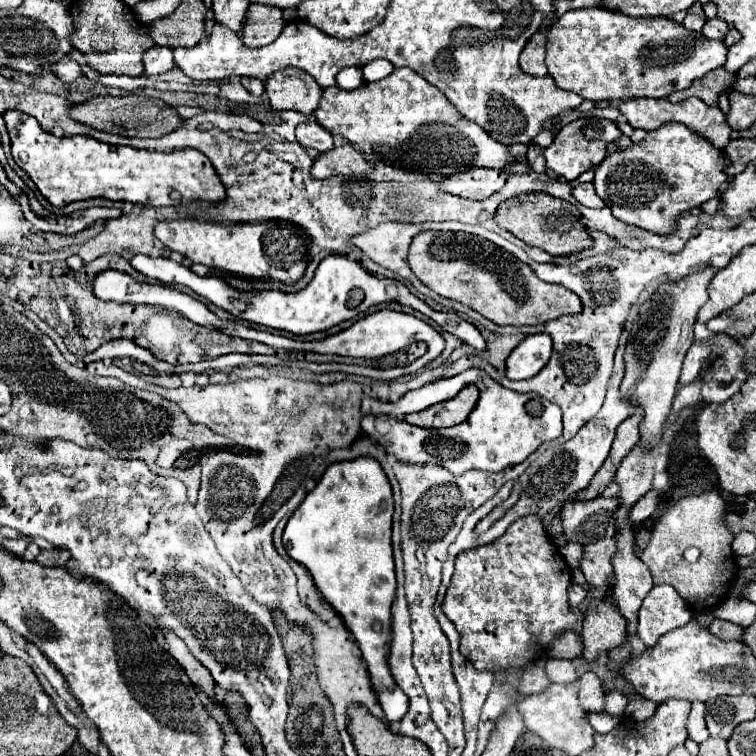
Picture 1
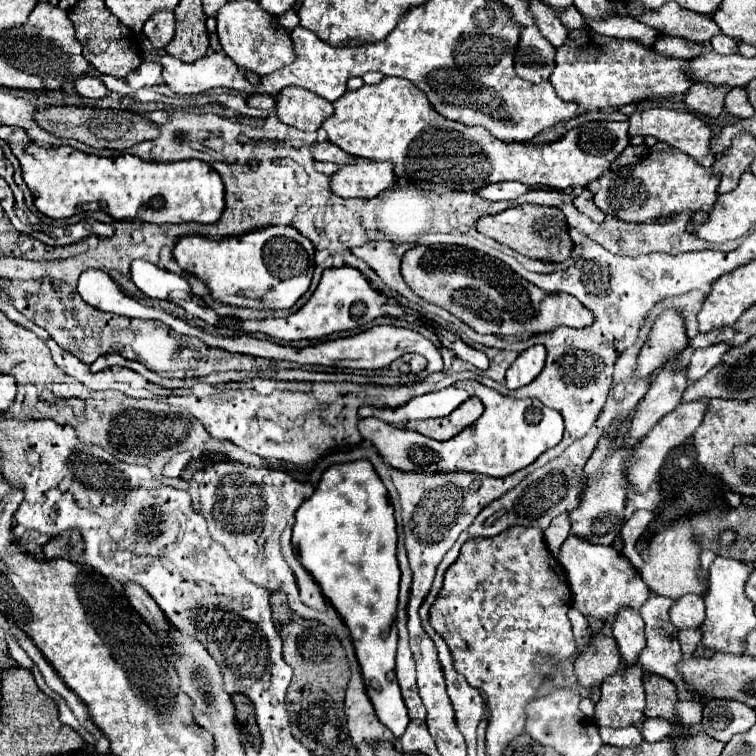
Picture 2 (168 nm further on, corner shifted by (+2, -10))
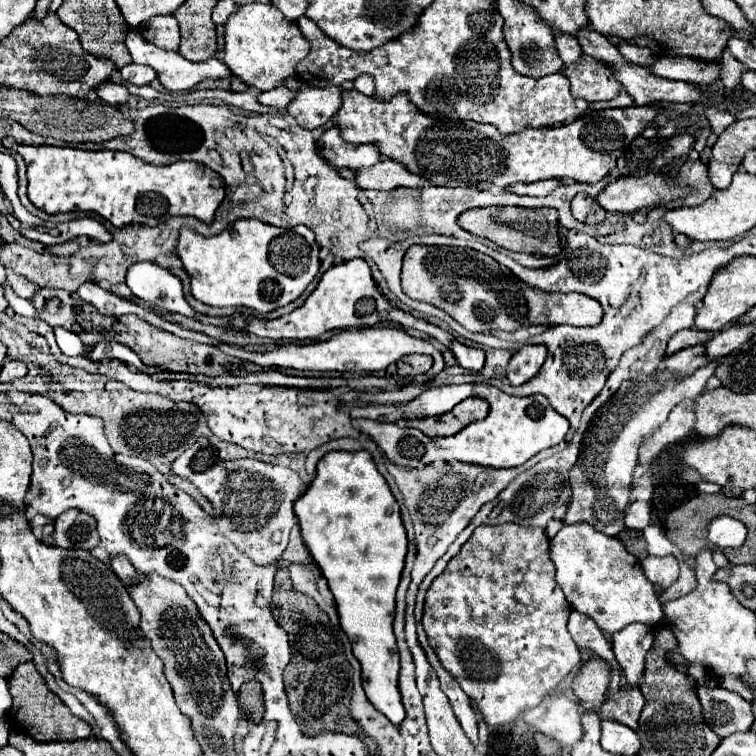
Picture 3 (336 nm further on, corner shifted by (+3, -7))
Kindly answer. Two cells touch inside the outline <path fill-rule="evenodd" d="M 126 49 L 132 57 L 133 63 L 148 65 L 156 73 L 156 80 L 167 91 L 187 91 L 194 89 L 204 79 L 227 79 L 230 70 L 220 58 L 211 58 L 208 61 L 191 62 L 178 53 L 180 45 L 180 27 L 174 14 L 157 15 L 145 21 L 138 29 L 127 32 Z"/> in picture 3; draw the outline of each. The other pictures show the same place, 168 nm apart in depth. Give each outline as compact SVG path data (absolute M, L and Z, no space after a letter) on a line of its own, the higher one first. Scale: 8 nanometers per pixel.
M174 14L157 15L145 21L138 29L141 37L167 51L178 51L180 45L180 27Z
M130 29L127 32L125 45L132 57L133 63L148 65L150 69L153 69L154 73L156 73L156 80L167 91L187 91L187 89L194 89L204 79L227 79L230 76L229 68L220 58L211 58L208 61L202 62L188 61L178 51L167 51L145 41L137 29Z

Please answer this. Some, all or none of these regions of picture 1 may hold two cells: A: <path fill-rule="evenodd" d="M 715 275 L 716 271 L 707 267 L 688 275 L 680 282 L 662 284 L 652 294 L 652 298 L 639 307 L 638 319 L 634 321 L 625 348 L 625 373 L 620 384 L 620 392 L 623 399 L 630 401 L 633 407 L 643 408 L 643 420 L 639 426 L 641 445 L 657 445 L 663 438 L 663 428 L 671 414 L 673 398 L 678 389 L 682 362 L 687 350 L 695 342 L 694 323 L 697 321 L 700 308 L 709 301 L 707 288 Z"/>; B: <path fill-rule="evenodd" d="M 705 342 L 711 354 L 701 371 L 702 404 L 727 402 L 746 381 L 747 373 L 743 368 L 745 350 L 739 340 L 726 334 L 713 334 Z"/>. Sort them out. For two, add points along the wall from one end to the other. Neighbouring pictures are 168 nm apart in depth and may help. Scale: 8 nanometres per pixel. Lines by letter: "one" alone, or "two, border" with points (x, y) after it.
A: one
B: one

